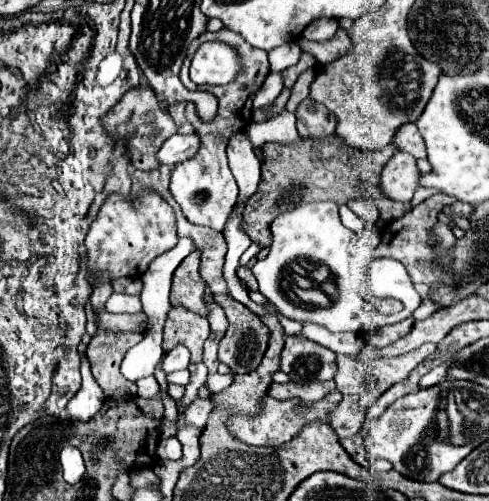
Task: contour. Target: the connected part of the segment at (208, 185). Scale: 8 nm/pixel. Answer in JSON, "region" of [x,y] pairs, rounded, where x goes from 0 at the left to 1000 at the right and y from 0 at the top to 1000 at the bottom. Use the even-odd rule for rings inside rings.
{"region":[[[464,54],[444,62],[444,66],[427,66],[419,62],[415,70],[407,70],[407,78],[399,78],[382,102],[382,118],[370,134],[370,166],[391,178],[391,182],[427,182],[448,198],[448,226],[440,230],[436,242],[419,246],[411,242],[411,234],[403,230],[403,214],[395,206],[382,210],[382,234],[391,242],[391,250],[399,253],[399,261],[411,273],[411,297],[403,301],[403,309],[387,321],[374,321],[366,329],[358,329],[354,349],[350,349],[350,369],[346,381],[354,389],[354,397],[366,405],[378,437],[387,445],[399,449],[419,449],[431,453],[440,461],[456,461],[460,441],[468,433],[468,425],[476,421],[481,397],[485,397],[485,365],[468,341],[464,317],[460,317],[460,293],[468,285],[468,273],[485,261],[501,261],[513,242],[517,242],[517,210],[513,210],[513,194],[517,186],[538,170],[542,154],[550,150],[550,122],[546,122],[546,106],[526,98],[526,94],[509,94],[509,86],[501,86],[501,78],[493,78],[493,70],[468,62]],[[423,82],[452,82],[464,86],[468,94],[485,98],[485,106],[493,106],[493,150],[485,150],[485,158],[468,170],[427,170],[427,174],[407,174],[403,166],[395,166],[387,158],[387,122],[395,118],[399,102],[407,98],[411,86]]]}

